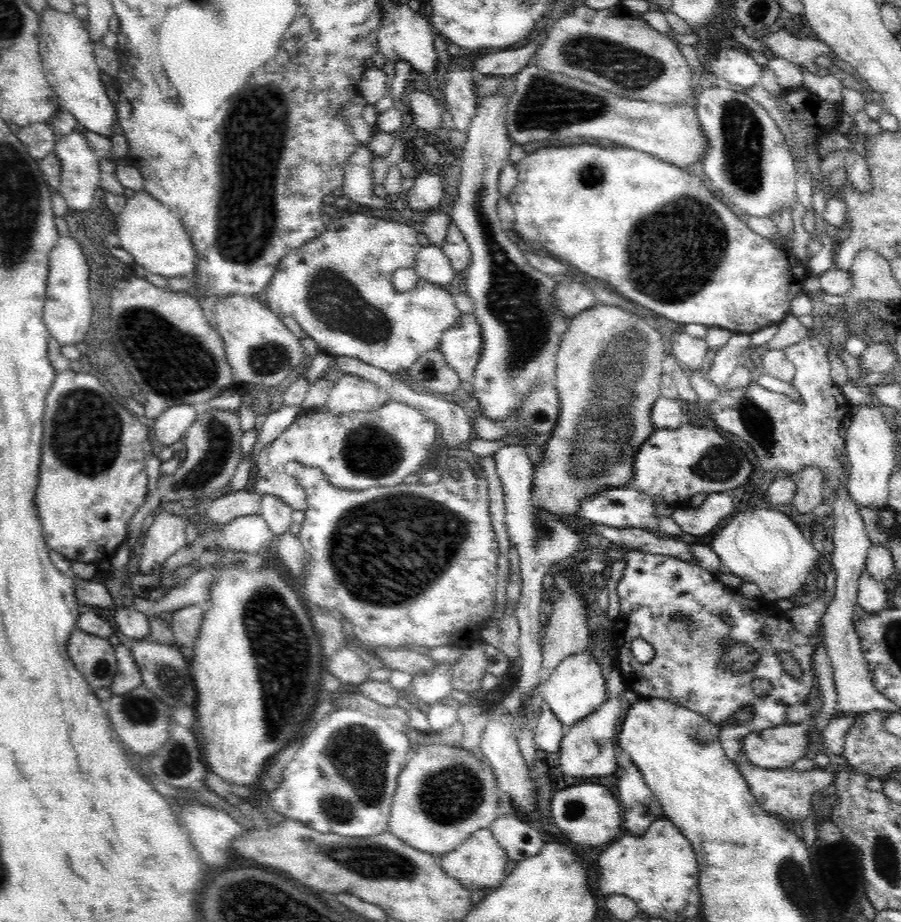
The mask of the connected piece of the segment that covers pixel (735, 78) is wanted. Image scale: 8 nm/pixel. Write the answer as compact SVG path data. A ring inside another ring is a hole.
M723 47L712 56L710 68L718 78L748 88L760 84L763 66L758 65L748 52Z

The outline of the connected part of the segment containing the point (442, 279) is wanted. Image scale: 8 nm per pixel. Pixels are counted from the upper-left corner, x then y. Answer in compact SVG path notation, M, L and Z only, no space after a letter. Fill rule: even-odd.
M434 245L422 246L418 250L414 270L418 276L435 286L449 284L456 276L444 251Z

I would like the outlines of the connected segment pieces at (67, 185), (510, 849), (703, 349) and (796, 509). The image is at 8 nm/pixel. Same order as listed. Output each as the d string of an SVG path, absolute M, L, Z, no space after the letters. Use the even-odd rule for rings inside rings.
M78 128L70 134L56 137L53 152L61 162L61 181L58 189L67 206L77 211L90 208L94 200L94 191L98 189L100 182L100 163L98 163L100 158L88 145L82 130Z
M500 816L490 826L499 846L507 853L510 861L522 862L544 848L542 834L530 828L514 816Z
M680 330L672 334L671 342L671 352L678 359L680 365L692 371L702 369L704 356L710 350L705 340L693 338Z
M818 467L803 468L798 474L799 483L792 500L790 510L793 513L806 514L810 510L819 510L822 504L824 475Z

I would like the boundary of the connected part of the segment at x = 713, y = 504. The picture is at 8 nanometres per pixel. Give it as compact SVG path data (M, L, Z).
M712 492L698 508L676 508L671 517L683 534L708 536L732 512L732 497L726 492Z

